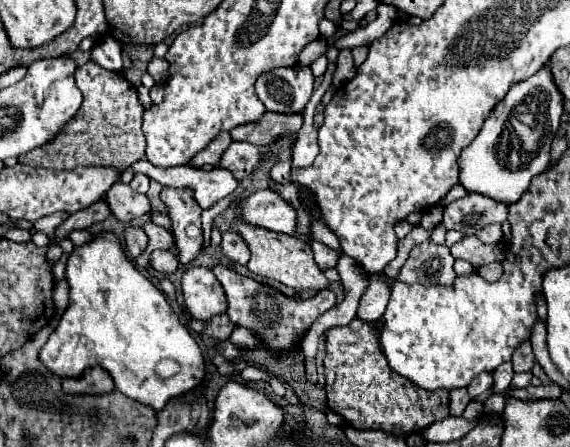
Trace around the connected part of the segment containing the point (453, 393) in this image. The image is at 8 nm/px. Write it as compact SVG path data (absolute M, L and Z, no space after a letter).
M466 388L450 390L450 416L462 416L468 402L470 402L470 396L468 396Z

